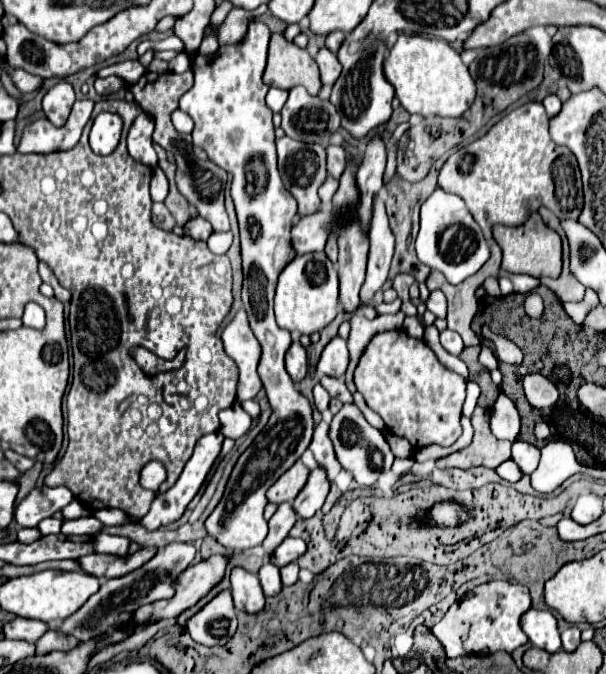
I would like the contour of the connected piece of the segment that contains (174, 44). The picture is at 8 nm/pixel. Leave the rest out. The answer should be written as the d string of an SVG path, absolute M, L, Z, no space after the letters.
M169 35L159 41L141 41L137 47L137 53L143 55L147 51L183 51L183 41L175 35Z

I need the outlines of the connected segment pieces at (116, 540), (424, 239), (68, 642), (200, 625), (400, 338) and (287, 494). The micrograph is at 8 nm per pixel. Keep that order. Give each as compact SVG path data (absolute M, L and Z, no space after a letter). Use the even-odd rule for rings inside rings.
M99 533L93 539L93 553L107 553L107 555L123 555L127 551L127 537L117 537L117 535L107 535Z
M437 187L421 205L421 229L415 241L415 249L417 249L419 261L443 273L451 285L459 285L469 275L477 273L489 259L489 245L479 225L473 221L471 213L467 211L465 201L453 193L443 191L441 187ZM447 229L453 229L455 237L451 239L441 237L441 233Z
M45 633L39 641L37 641L37 655L47 655L51 651L71 651L73 647L77 647L77 641L65 635L51 635Z
M221 591L211 603L207 603L199 613L187 621L189 635L207 647L225 645L237 629L231 591Z
M403 329L373 335L353 375L365 403L381 415L387 429L405 437L413 449L427 445L453 445L461 435L461 405L467 379L439 363L435 353L421 339L409 337Z
M301 459L295 461L293 467L289 467L275 483L273 487L267 491L267 499L271 503L285 503L291 499L297 497L297 493L303 489L303 485L307 483L307 477L309 477L309 469L305 467L305 463Z

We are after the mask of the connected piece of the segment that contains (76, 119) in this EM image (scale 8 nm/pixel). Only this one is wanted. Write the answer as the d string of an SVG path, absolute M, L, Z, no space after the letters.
M81 99L75 101L71 115L65 125L55 127L49 119L37 119L23 129L17 151L22 154L47 154L51 151L63 151L75 147L81 137L85 123L91 117L93 101Z

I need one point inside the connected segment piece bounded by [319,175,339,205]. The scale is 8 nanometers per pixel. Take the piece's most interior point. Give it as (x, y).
(330, 186)

